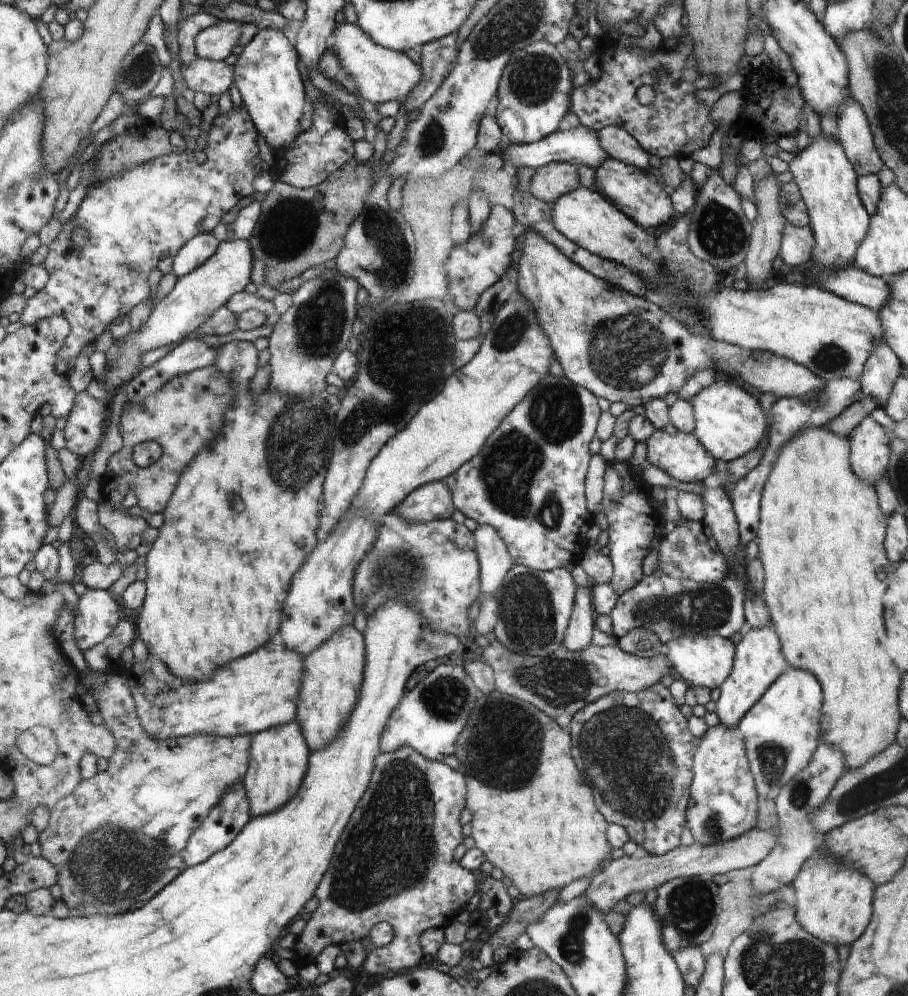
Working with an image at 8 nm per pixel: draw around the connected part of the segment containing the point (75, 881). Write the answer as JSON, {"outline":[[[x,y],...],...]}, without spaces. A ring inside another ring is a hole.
{"outline":[[[71,606],[64,608],[55,632],[64,655],[81,673],[91,678],[90,688],[99,701],[99,720],[114,734],[117,748],[109,759],[107,771],[98,772],[93,778],[85,780],[74,795],[64,798],[52,810],[49,825],[42,832],[40,842],[43,856],[58,868],[62,899],[68,904],[71,917],[120,915],[132,910],[138,902],[148,904],[183,874],[186,868],[183,851],[189,846],[195,831],[200,829],[228,792],[246,778],[252,735],[231,738],[198,734],[166,741],[153,740],[139,720],[137,703],[128,684],[128,673],[121,667],[97,675],[90,671],[85,653],[76,641],[75,611]]]}

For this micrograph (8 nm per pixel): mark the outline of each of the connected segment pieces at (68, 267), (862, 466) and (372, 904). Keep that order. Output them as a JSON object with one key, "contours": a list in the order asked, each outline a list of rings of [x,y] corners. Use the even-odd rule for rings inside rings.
{"contours":[[[[242,104],[240,109],[233,108],[228,114],[219,114],[212,123],[207,146],[202,152],[187,149],[181,154],[167,155],[138,166],[126,175],[100,180],[87,193],[78,212],[68,218],[57,242],[51,245],[44,265],[51,279],[44,289],[28,300],[21,313],[20,325],[33,325],[52,315],[66,315],[72,322],[73,334],[59,356],[68,359],[71,355],[78,357],[90,342],[95,342],[110,329],[118,316],[130,316],[142,302],[154,296],[148,282],[154,268],[164,275],[173,272],[176,258],[188,242],[203,233],[214,232],[222,223],[224,214],[230,215],[238,210],[255,192],[252,186],[254,177],[260,171],[268,170],[259,155],[257,133]],[[80,228],[90,234],[90,241],[83,248],[75,244],[75,233]],[[164,252],[169,253],[168,258],[162,258]]],[[[869,416],[864,418],[858,426],[853,429],[849,436],[851,447],[850,463],[854,473],[867,483],[875,485],[881,477],[886,477],[889,462],[889,437],[886,430]]],[[[408,746],[395,752],[380,753],[375,759],[375,768],[368,794],[364,794],[360,810],[352,814],[352,822],[348,824],[348,830],[344,830],[340,846],[336,846],[332,870],[328,870],[328,878],[319,883],[320,890],[315,891],[315,900],[319,903],[317,910],[307,916],[306,928],[292,949],[296,954],[293,963],[296,970],[309,963],[316,965],[316,959],[328,950],[328,946],[342,948],[346,942],[360,941],[380,922],[388,922],[398,938],[396,968],[392,968],[392,972],[402,973],[406,968],[414,968],[422,958],[420,936],[429,929],[444,929],[454,923],[460,908],[464,910],[476,892],[476,876],[452,858],[456,842],[458,846],[462,844],[459,819],[468,794],[464,776],[442,761],[425,758]]]]}

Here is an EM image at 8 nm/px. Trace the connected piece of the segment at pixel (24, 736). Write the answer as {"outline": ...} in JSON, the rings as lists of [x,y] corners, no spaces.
{"outline":[[[35,725],[22,732],[16,740],[16,746],[32,762],[42,766],[51,765],[58,754],[59,743],[54,732],[43,725]]]}

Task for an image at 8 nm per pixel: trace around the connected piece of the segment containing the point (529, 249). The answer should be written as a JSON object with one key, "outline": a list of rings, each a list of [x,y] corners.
{"outline":[[[517,227],[516,230],[516,240],[519,238],[522,245],[522,256],[517,266],[516,290],[531,306],[536,306],[538,324],[550,339],[550,346],[565,378],[596,397],[605,398],[611,403],[622,402],[628,408],[639,410],[649,401],[662,399],[670,392],[678,392],[696,372],[708,368],[720,370],[720,373],[730,378],[740,377],[760,393],[771,393],[777,398],[793,397],[811,401],[826,389],[824,380],[792,359],[768,352],[750,352],[744,347],[716,341],[714,338],[704,339],[699,335],[692,335],[688,328],[672,319],[655,303],[639,298],[638,295],[627,294],[571,262],[558,247],[532,228],[526,230]]]}

